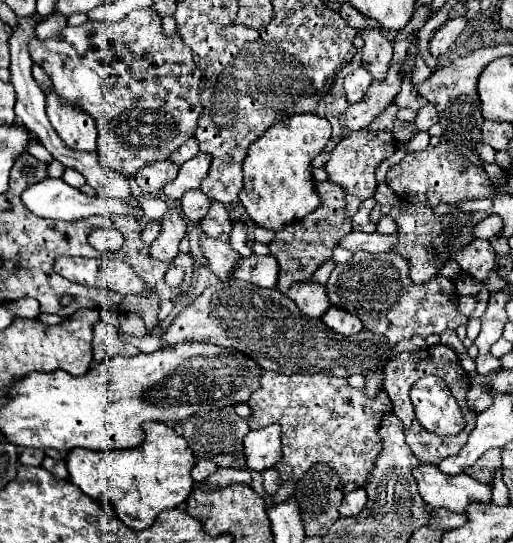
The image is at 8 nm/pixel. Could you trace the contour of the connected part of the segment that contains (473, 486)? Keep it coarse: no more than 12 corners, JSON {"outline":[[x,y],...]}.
{"outline":[[432,464],[416,468],[428,508],[466,512],[492,502],[492,486]]}

